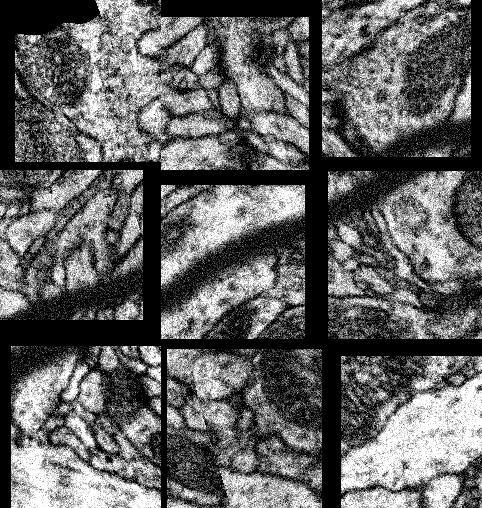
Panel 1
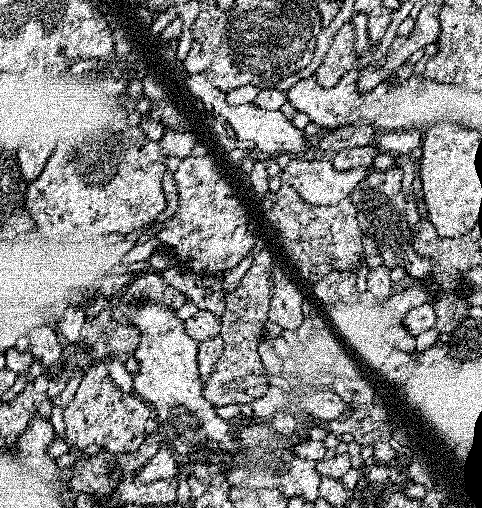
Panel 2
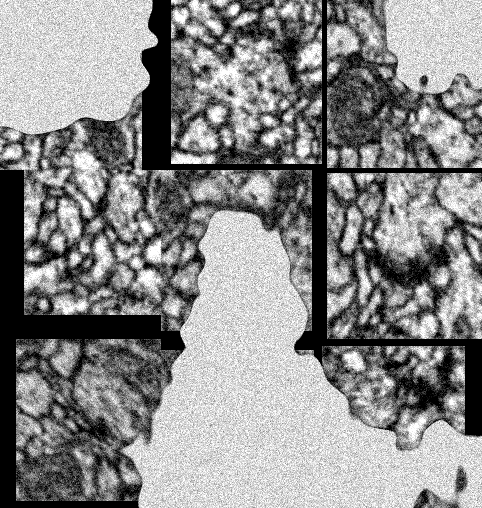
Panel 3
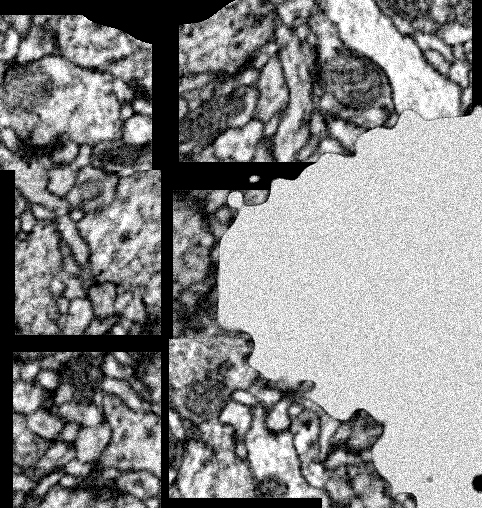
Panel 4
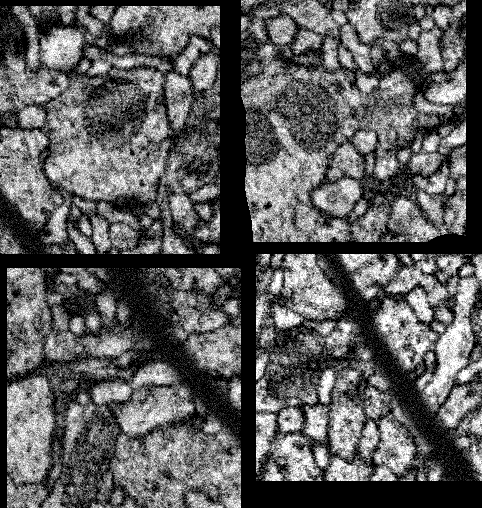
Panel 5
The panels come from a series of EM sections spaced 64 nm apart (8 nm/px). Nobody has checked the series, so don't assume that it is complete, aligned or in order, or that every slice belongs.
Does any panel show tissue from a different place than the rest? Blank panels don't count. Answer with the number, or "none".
1

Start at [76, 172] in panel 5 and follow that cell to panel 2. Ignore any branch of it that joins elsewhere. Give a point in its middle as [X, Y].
[100, 185]

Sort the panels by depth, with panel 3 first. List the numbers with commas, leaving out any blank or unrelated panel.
3, 5, 2, 4

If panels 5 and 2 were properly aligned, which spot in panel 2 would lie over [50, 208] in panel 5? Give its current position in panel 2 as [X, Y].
[163, 240]

